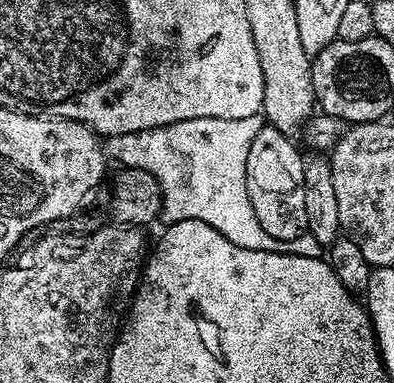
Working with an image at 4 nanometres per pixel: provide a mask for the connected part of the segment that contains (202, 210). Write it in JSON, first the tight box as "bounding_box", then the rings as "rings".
{"bounding_box":[104,113,295,254],"rings":[[[261,113],[243,116],[240,120],[180,120],[160,128],[109,135],[104,150],[113,161],[114,158],[118,161],[119,167],[140,168],[156,176],[162,193],[163,223],[200,220],[240,248],[292,254],[295,243],[268,236],[260,220],[256,220],[256,208],[252,208],[248,196],[248,152],[252,152],[252,140],[256,140],[256,132],[263,125]]]}

